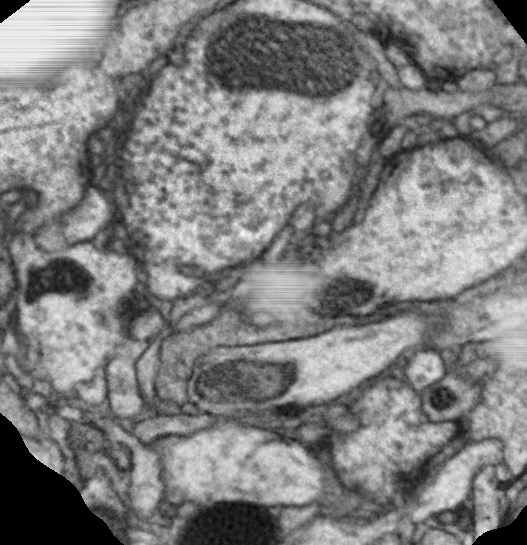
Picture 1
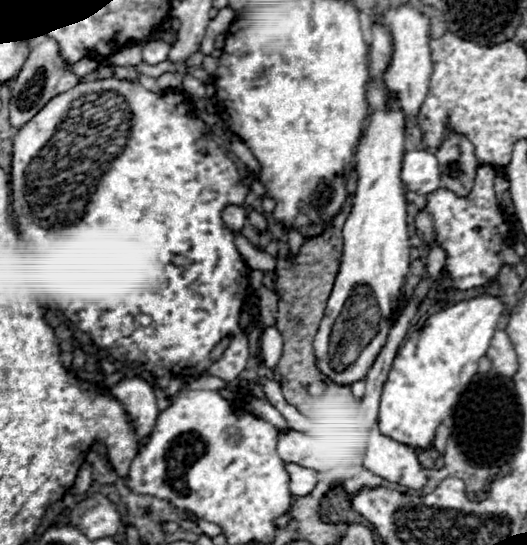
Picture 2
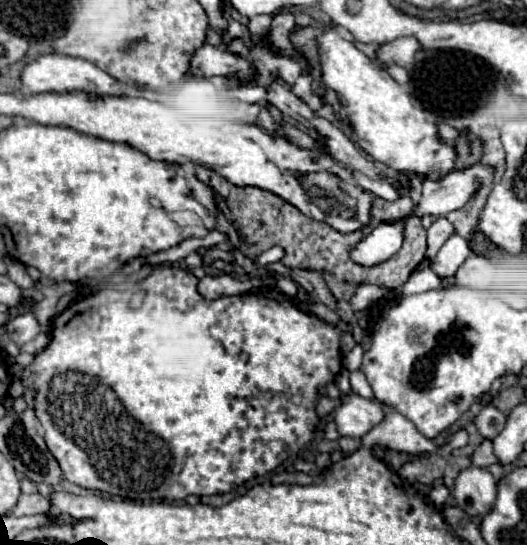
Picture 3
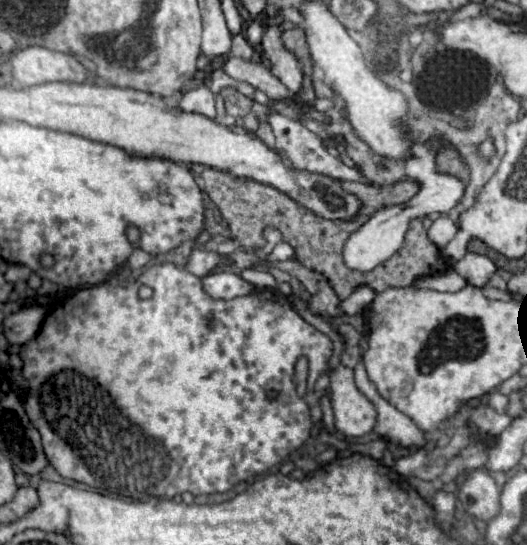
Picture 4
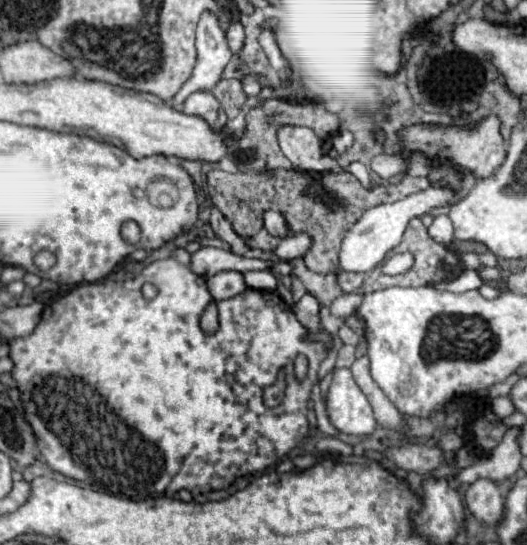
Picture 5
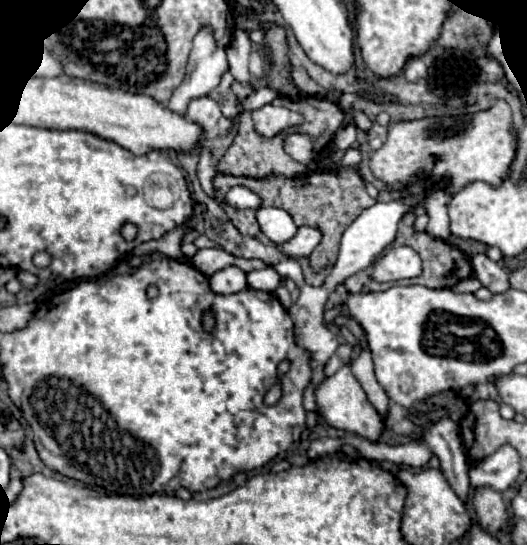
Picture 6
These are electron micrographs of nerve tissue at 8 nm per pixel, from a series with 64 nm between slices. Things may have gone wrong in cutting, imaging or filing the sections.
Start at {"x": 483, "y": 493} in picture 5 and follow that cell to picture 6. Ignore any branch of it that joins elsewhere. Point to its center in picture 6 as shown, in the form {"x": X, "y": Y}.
{"x": 491, "y": 512}

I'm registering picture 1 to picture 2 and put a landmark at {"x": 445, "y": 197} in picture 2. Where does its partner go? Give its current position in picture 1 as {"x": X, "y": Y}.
{"x": 411, "y": 403}

